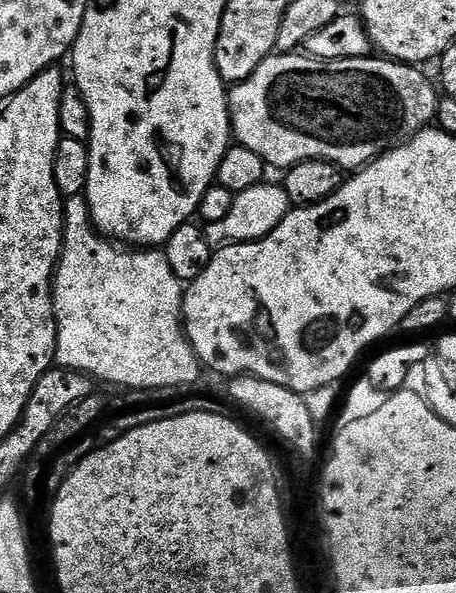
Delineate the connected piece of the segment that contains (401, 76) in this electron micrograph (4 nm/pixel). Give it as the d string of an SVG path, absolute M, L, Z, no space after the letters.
M273 53L269 55L258 69L246 81L235 84L228 91L228 112L232 115L232 133L235 142L239 146L250 149L253 153L258 153L258 157L264 159L269 168L280 167L287 169L298 165L302 161L326 161L335 163L341 169L359 169L371 163L372 160L383 155L392 147L399 147L401 143L413 139L417 133L425 130L436 118L436 105L438 94L432 88L432 83L423 75L421 68L416 65L397 63L396 60L387 57L369 57L367 59L314 59L307 53Z

